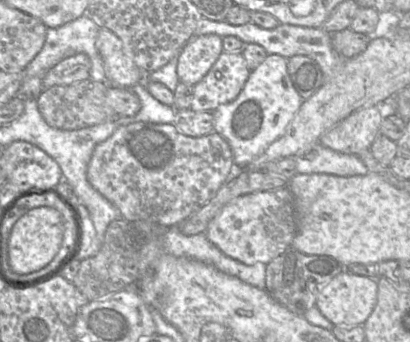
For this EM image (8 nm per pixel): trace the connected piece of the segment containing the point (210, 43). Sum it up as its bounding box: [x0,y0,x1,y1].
[178,34,223,85]

